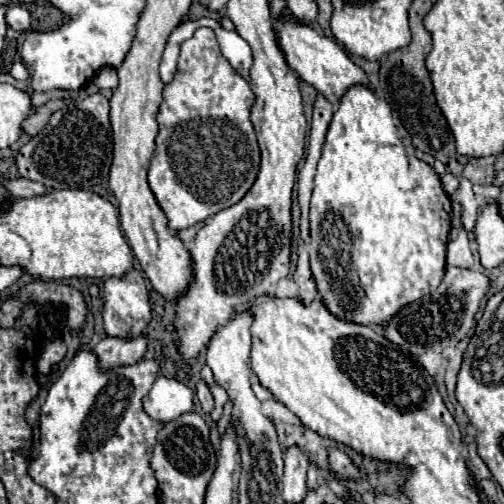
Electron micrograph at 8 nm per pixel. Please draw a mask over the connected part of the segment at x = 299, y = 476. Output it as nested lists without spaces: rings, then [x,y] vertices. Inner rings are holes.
[[[295,444],[285,448],[283,452],[285,460],[285,472],[283,472],[283,498],[287,502],[301,502],[303,496],[307,494],[307,454]]]

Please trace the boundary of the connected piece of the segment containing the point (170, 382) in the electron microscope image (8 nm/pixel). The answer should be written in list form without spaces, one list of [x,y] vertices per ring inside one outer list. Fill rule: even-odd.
[[[159,376],[143,398],[143,408],[147,416],[165,424],[193,408],[193,392],[175,378]]]

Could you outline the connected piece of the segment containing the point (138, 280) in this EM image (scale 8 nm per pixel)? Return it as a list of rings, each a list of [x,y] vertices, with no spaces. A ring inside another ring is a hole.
[[[129,270],[123,278],[107,278],[103,284],[103,298],[105,298],[103,320],[105,320],[107,336],[131,340],[131,338],[143,336],[147,332],[147,326],[149,326],[153,314],[151,314],[151,306],[149,306],[149,292],[147,292],[141,272]]]

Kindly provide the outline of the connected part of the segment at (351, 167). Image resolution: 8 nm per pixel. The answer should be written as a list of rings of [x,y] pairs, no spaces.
[[[351,86],[341,102],[339,108],[333,114],[333,120],[329,124],[329,132],[323,144],[323,154],[317,166],[317,174],[315,174],[315,188],[313,188],[313,198],[311,198],[311,212],[309,212],[309,220],[311,220],[311,244],[309,244],[309,256],[311,256],[311,272],[315,276],[317,288],[321,292],[323,302],[327,304],[327,308],[331,312],[335,312],[335,316],[343,318],[343,320],[351,320],[357,324],[375,324],[375,326],[383,326],[387,324],[387,320],[403,306],[409,304],[413,300],[419,300],[421,296],[425,296],[427,292],[435,290],[441,280],[443,280],[443,272],[445,272],[445,250],[447,250],[447,236],[451,230],[451,200],[449,196],[443,192],[441,188],[441,180],[435,174],[435,170],[419,160],[415,156],[415,148],[411,144],[411,136],[409,132],[403,128],[401,120],[393,114],[391,106],[387,104],[385,98],[379,98],[375,94],[375,90],[367,88],[367,86]]]

